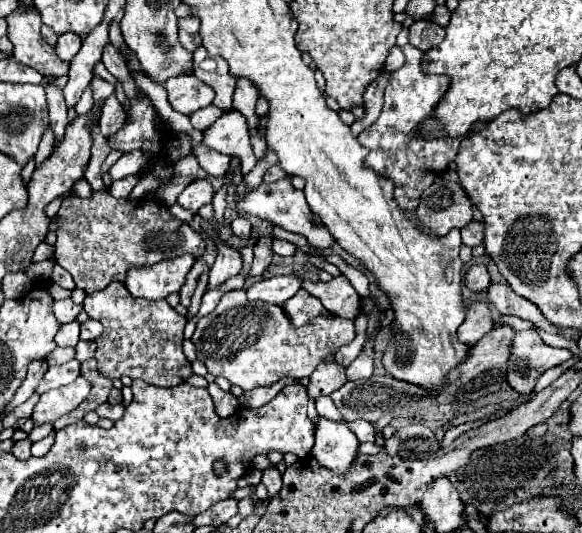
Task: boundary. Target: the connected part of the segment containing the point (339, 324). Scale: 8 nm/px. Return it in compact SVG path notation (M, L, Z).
M243 289L225 293L215 311L197 321L197 329L191 337L197 347L197 359L207 365L209 373L227 377L231 385L239 385L243 391L267 387L283 377L309 377L325 357L353 339L355 325L349 319L337 315L321 317L321 321L297 329L289 325L279 305L251 303Z

